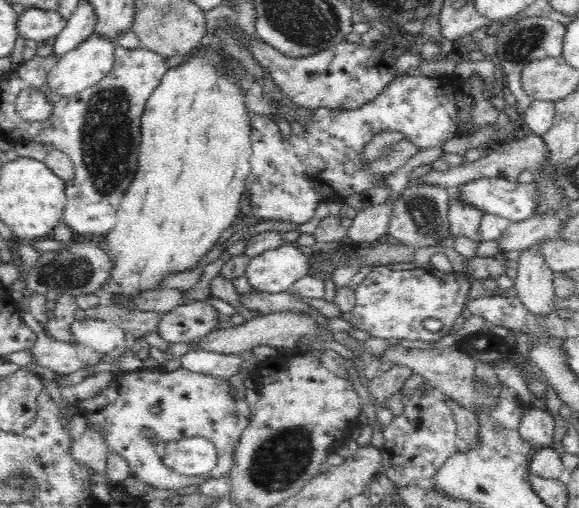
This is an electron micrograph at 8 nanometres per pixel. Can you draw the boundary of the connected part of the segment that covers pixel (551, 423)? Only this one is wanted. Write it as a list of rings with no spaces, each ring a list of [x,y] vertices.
[[[527,407],[525,419],[519,427],[519,433],[523,438],[531,440],[531,443],[547,448],[552,447],[555,439],[555,421],[547,409]]]

